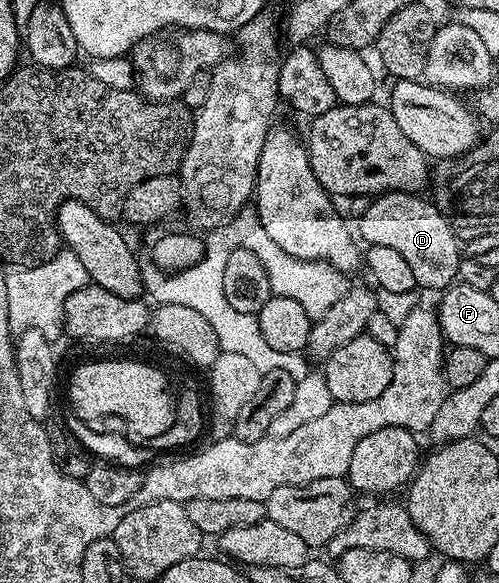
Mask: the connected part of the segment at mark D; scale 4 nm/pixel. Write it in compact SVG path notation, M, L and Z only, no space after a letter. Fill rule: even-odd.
M387 192L379 194L370 207L357 219L356 230L367 247L383 246L393 248L404 256L416 276L416 287L423 291L441 292L455 285L458 266L464 254L460 249L460 239L454 233L451 220L437 209L429 197L418 198L414 192ZM426 289L426 290L425 290Z

